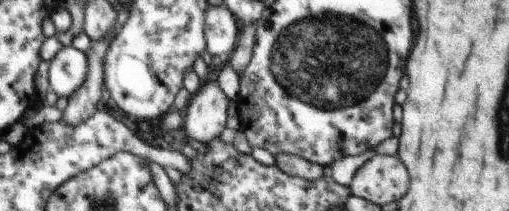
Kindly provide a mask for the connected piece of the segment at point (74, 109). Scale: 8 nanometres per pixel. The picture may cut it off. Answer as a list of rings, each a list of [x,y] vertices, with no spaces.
[[[109,40],[92,41],[88,56],[88,76],[86,82],[68,98],[68,106],[63,111],[63,120],[70,125],[81,124],[96,112],[96,105],[102,99],[103,63],[109,48]]]

